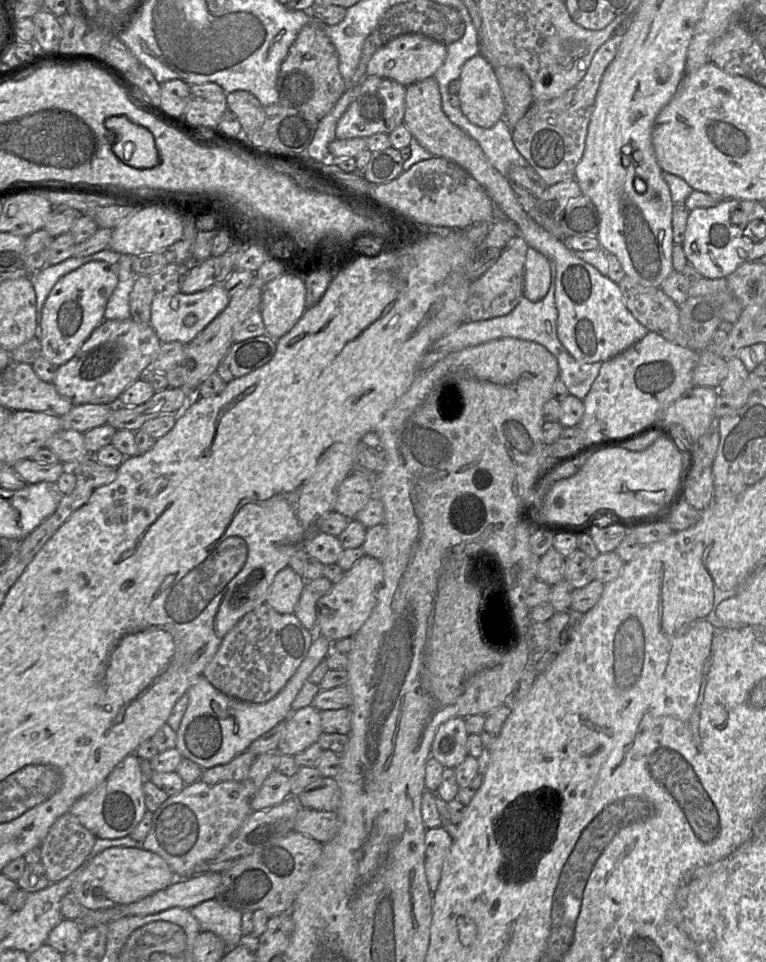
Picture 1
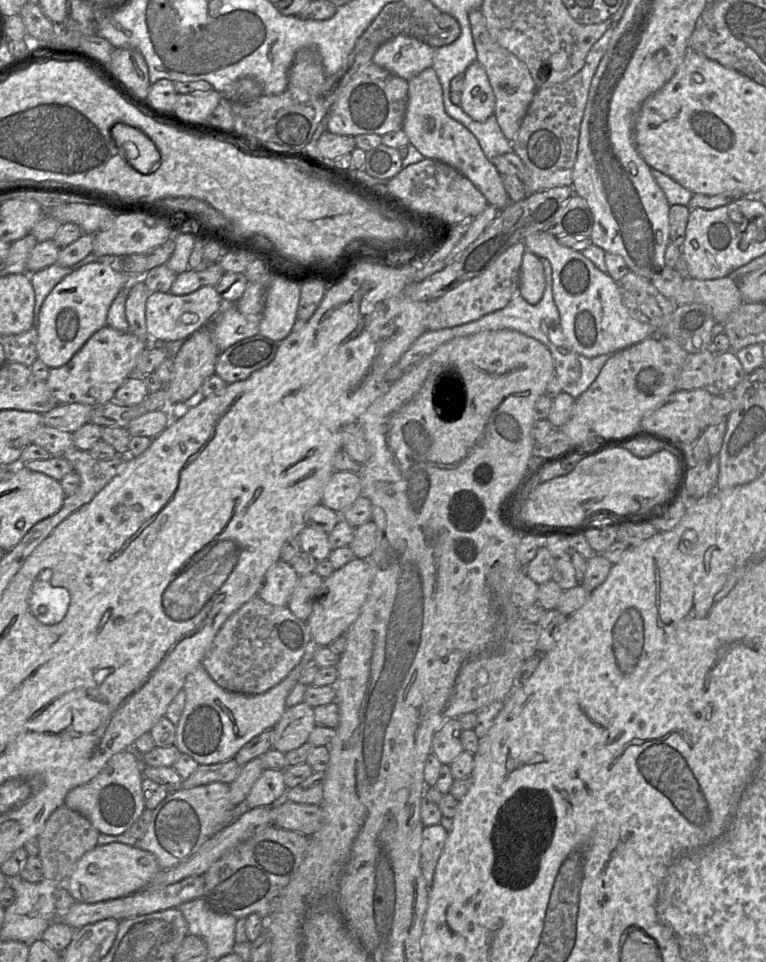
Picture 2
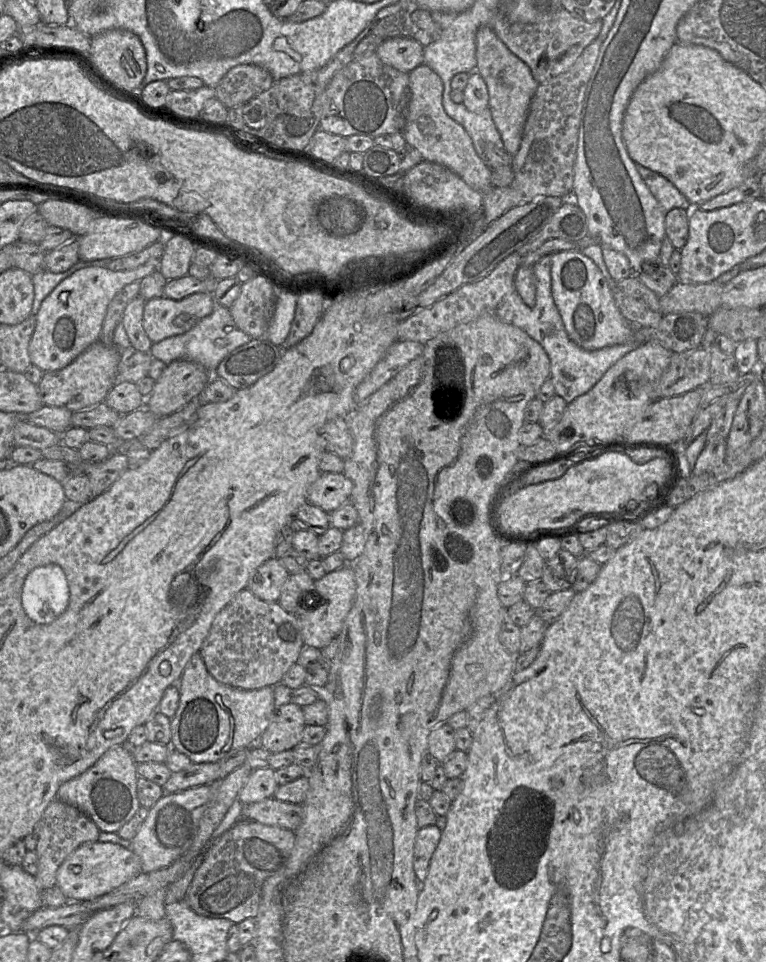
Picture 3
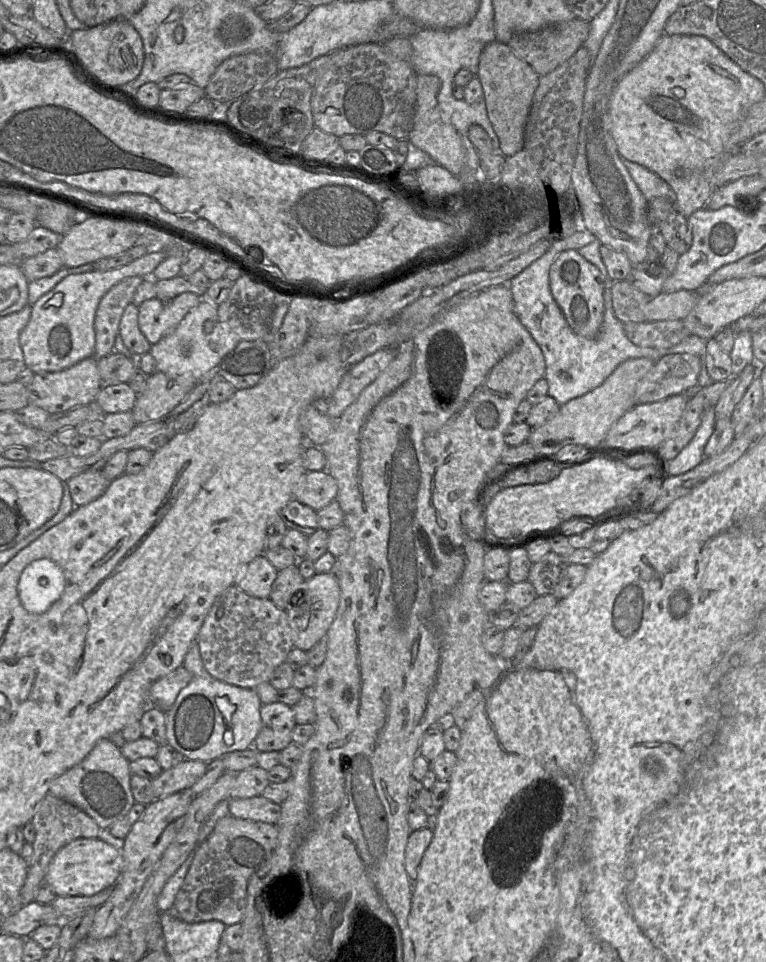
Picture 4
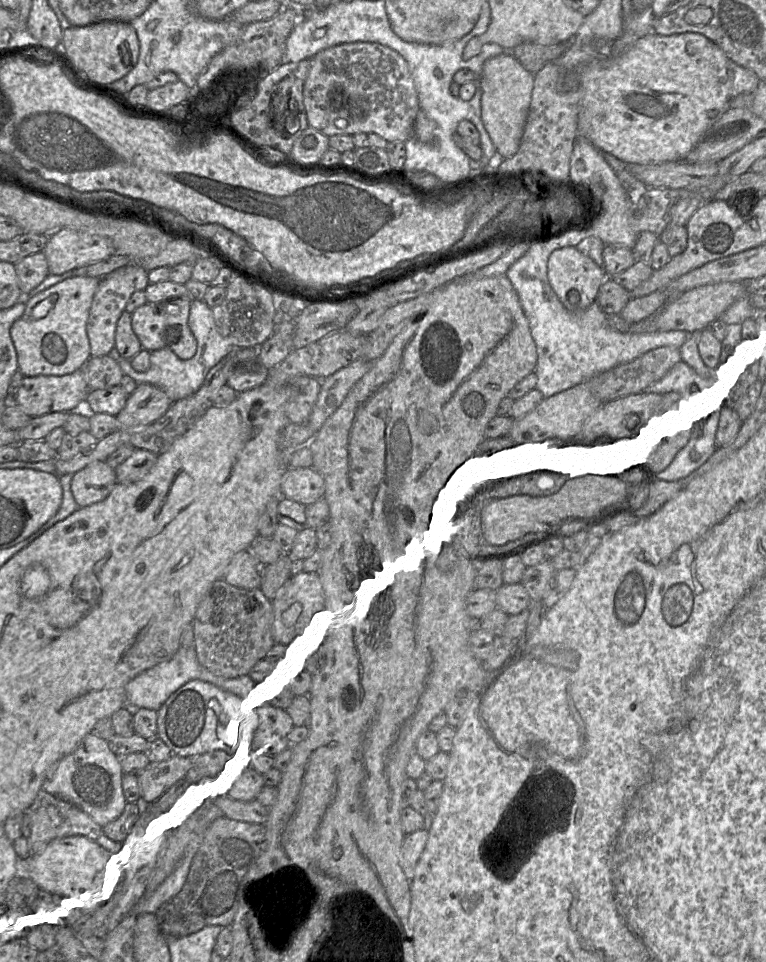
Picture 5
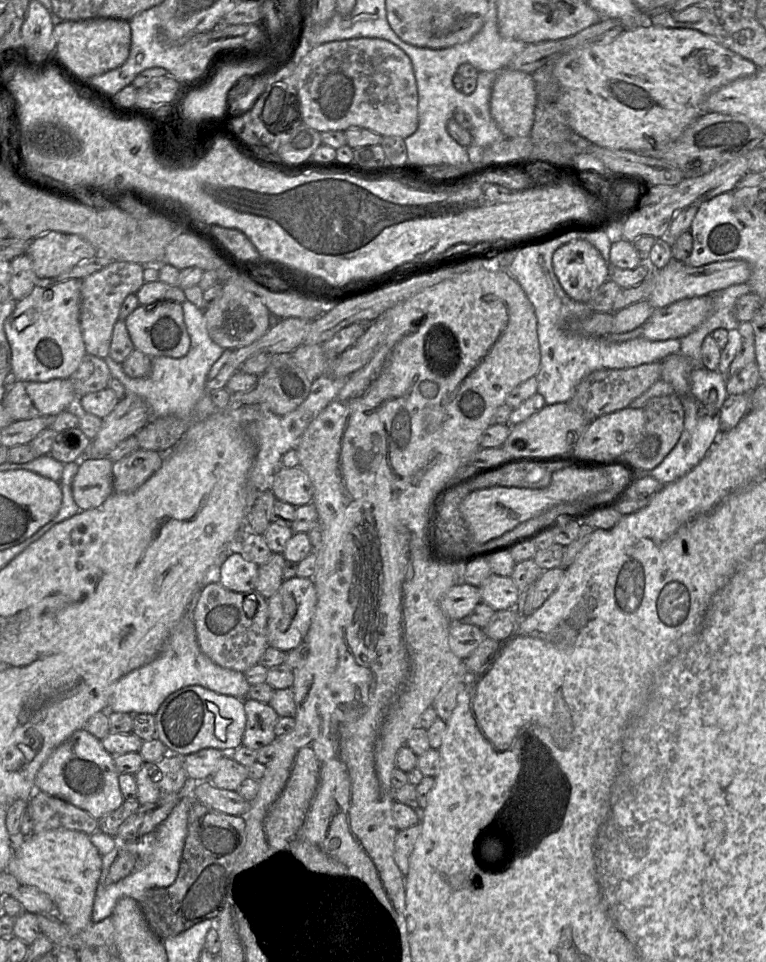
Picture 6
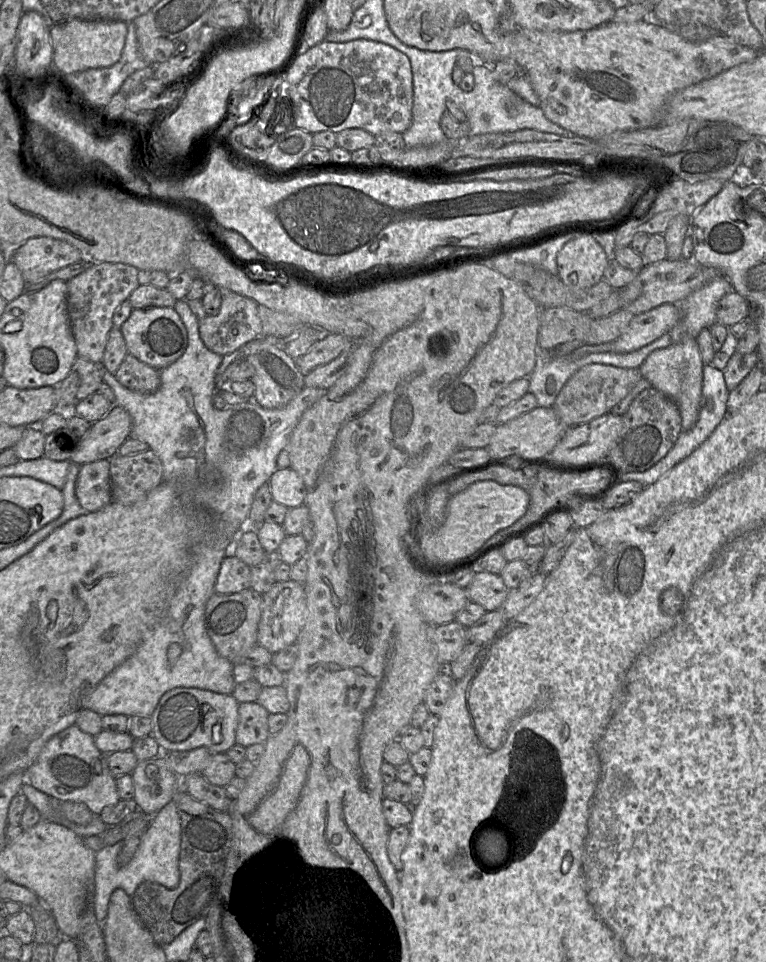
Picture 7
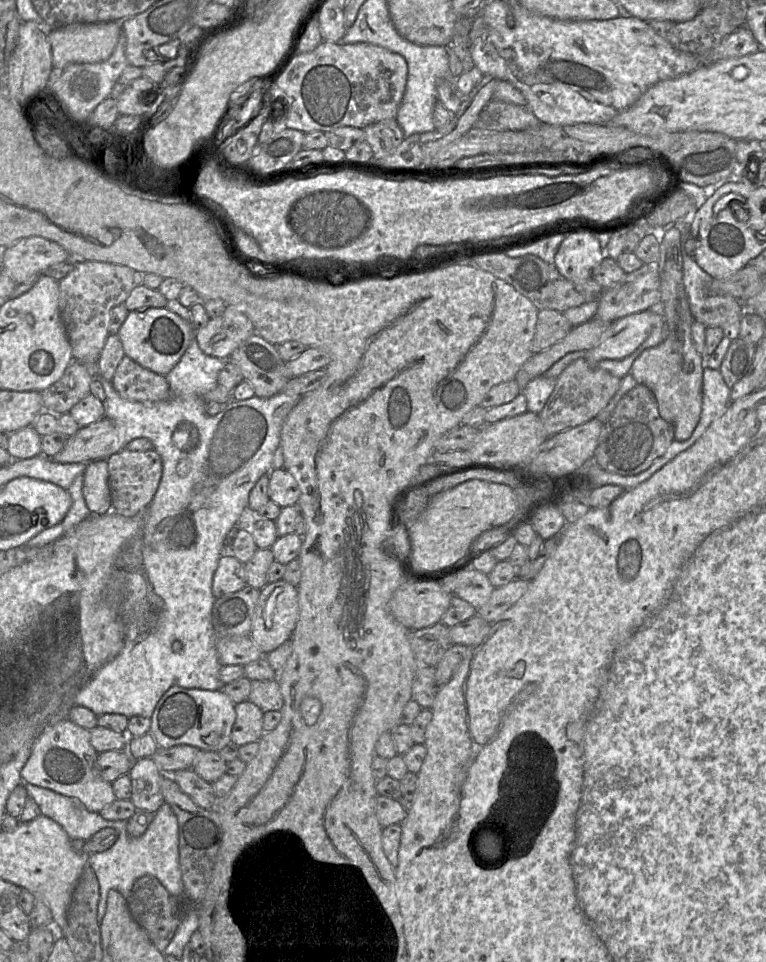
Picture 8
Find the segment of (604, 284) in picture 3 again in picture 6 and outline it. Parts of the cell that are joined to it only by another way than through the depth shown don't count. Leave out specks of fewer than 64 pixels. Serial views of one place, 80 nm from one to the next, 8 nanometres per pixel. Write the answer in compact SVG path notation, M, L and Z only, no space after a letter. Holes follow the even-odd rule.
M584 239L559 247L553 254L554 273L570 299L587 303L597 289L609 279L606 261Z

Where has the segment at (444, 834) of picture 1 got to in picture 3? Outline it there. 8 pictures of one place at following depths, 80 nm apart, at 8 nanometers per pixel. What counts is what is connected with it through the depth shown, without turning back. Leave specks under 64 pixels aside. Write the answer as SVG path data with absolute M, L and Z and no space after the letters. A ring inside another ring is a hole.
M435 826L420 828L414 845L413 867L421 885L427 877L430 860L441 838L441 830Z

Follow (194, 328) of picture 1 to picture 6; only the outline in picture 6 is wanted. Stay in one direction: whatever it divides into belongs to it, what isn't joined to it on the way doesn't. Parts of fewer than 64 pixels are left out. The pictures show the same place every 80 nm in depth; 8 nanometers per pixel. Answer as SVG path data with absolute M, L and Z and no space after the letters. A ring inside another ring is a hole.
M157 302L147 306L139 305L125 319L135 350L149 357L167 356L181 358L190 348L190 336L187 332L181 303Z

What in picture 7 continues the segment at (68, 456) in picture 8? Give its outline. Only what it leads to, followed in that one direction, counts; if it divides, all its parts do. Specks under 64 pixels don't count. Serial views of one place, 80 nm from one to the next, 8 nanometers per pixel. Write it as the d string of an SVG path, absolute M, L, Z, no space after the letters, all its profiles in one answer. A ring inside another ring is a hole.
M113 406L103 418L92 423L87 432L81 436L79 449L71 457L71 463L83 465L109 459L130 437L131 426L129 413L120 406Z

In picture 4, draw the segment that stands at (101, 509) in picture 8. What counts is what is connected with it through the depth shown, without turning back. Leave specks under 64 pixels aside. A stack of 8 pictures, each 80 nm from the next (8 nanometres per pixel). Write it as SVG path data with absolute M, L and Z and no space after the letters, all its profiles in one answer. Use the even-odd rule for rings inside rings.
M102 469L85 471L67 480L70 496L76 507L86 505L100 497L110 482Z

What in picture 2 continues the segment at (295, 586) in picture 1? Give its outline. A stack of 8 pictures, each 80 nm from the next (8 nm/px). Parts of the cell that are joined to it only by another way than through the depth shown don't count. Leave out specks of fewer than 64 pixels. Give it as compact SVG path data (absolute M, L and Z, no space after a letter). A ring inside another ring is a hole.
M279 559L267 570L258 597L272 605L287 606L298 578L292 566Z

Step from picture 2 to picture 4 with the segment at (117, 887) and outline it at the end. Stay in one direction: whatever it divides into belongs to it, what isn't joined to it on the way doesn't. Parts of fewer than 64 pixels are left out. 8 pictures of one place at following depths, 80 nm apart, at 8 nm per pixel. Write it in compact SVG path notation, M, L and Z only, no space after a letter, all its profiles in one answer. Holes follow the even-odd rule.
M79 838L62 847L52 859L45 881L57 896L93 896L113 887L122 871L123 856L98 838Z

